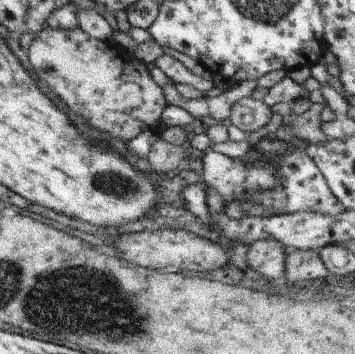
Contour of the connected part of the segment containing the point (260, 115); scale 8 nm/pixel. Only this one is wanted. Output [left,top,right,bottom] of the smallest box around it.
[228,97,273,135]

